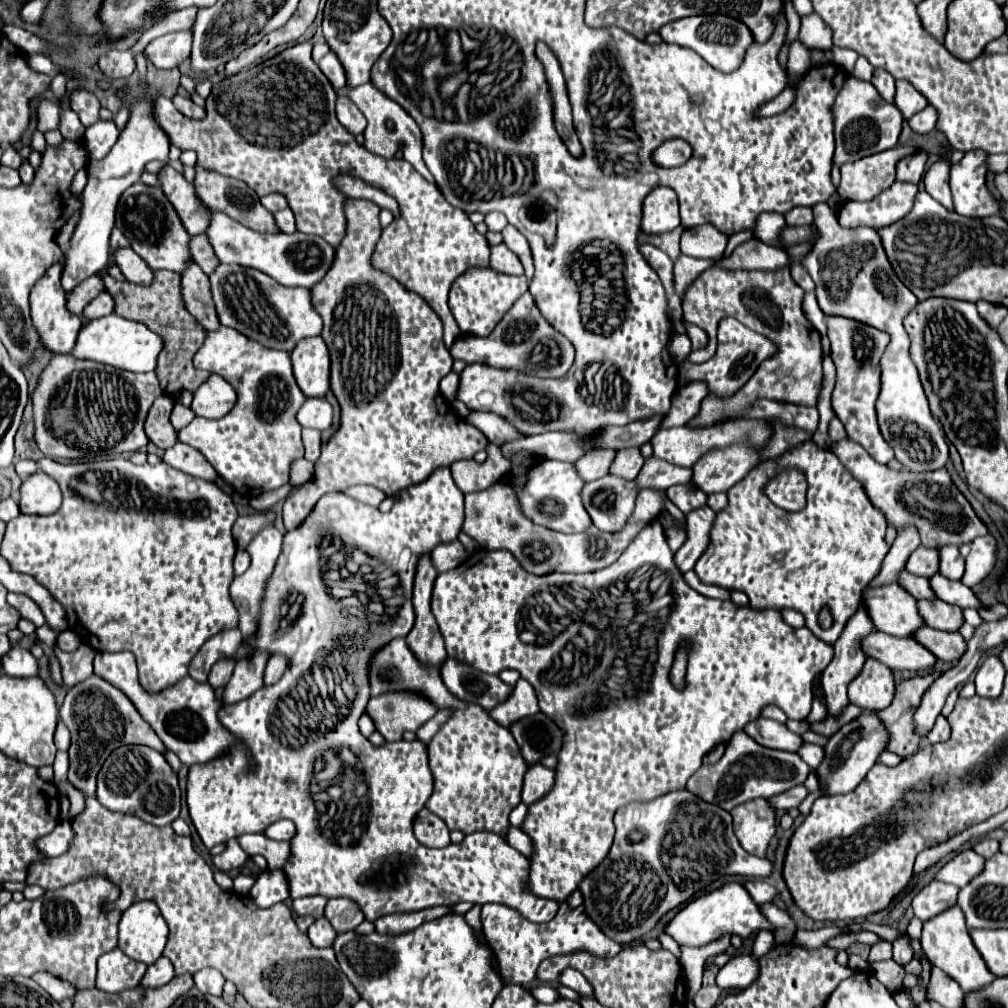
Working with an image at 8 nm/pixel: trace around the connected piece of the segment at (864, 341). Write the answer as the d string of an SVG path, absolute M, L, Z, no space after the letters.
M826 316L826 326L828 326L830 346L832 346L830 348L832 360L838 370L836 386L832 392L832 410L844 424L848 438L864 446L876 462L886 464L888 460L894 458L894 452L880 434L878 420L876 420L876 400L878 400L880 384L882 384L880 358L890 342L890 336L884 330L872 328L868 324L862 324L846 316Z

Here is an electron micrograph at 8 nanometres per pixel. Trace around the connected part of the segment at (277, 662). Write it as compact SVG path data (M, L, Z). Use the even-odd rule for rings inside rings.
M284 654L270 656L266 672L264 672L264 684L274 684L276 680L280 680L280 676L284 674L286 668L288 668L288 658Z

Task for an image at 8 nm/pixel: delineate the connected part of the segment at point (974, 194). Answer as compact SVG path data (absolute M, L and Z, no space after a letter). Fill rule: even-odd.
M970 150L958 164L952 164L950 188L954 196L954 210L962 216L984 218L1000 212L1000 198L996 198L988 184L988 152Z

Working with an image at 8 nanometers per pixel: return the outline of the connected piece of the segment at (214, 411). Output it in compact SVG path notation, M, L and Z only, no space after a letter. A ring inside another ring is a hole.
M212 374L196 392L192 410L202 418L224 418L236 404L236 392L222 376Z

